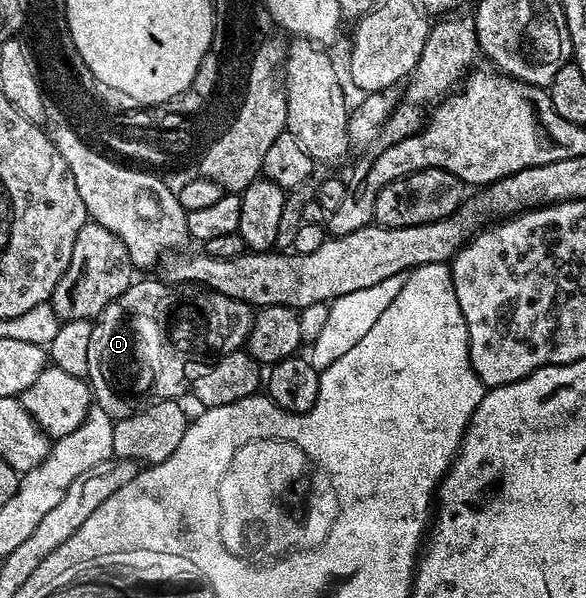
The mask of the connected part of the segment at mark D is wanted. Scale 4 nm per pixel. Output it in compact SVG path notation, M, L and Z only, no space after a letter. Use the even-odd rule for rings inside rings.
M155 278L131 282L130 287L98 315L92 328L92 341L88 344L88 381L92 398L97 409L108 412L108 416L115 420L134 414L151 402L181 399L181 394L191 389L200 373L199 367L190 365L193 362L209 364L225 354L243 349L254 323L255 311L246 302L225 298L223 294L215 294L206 288L171 284Z

